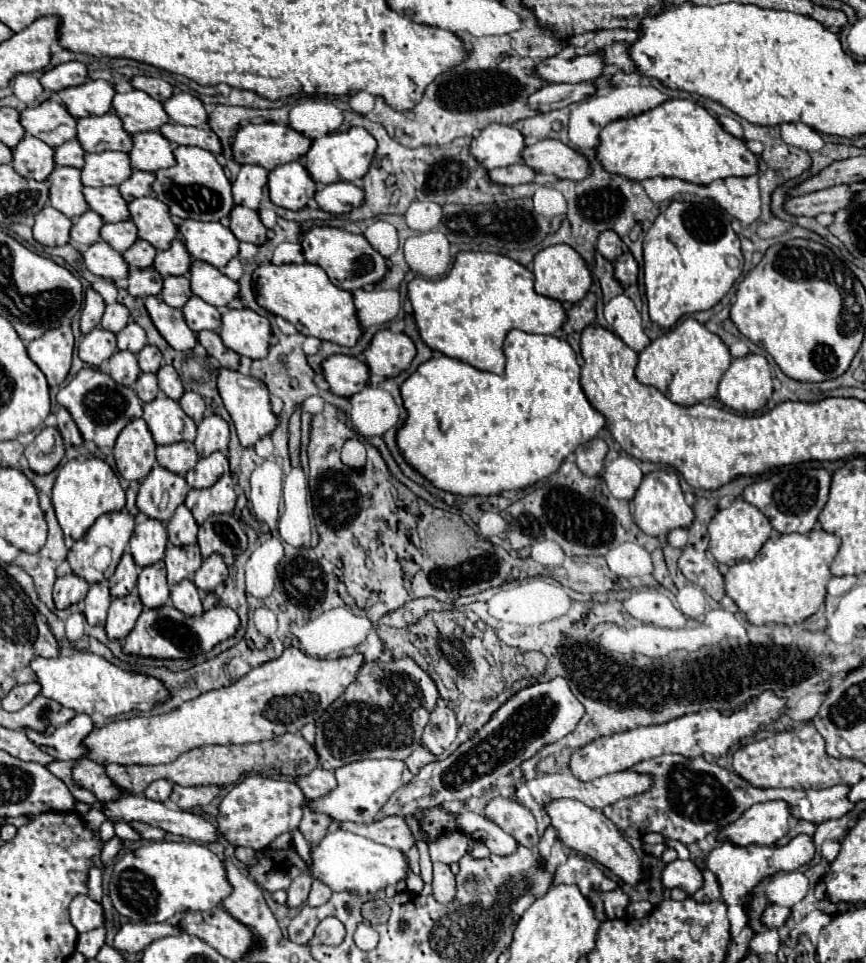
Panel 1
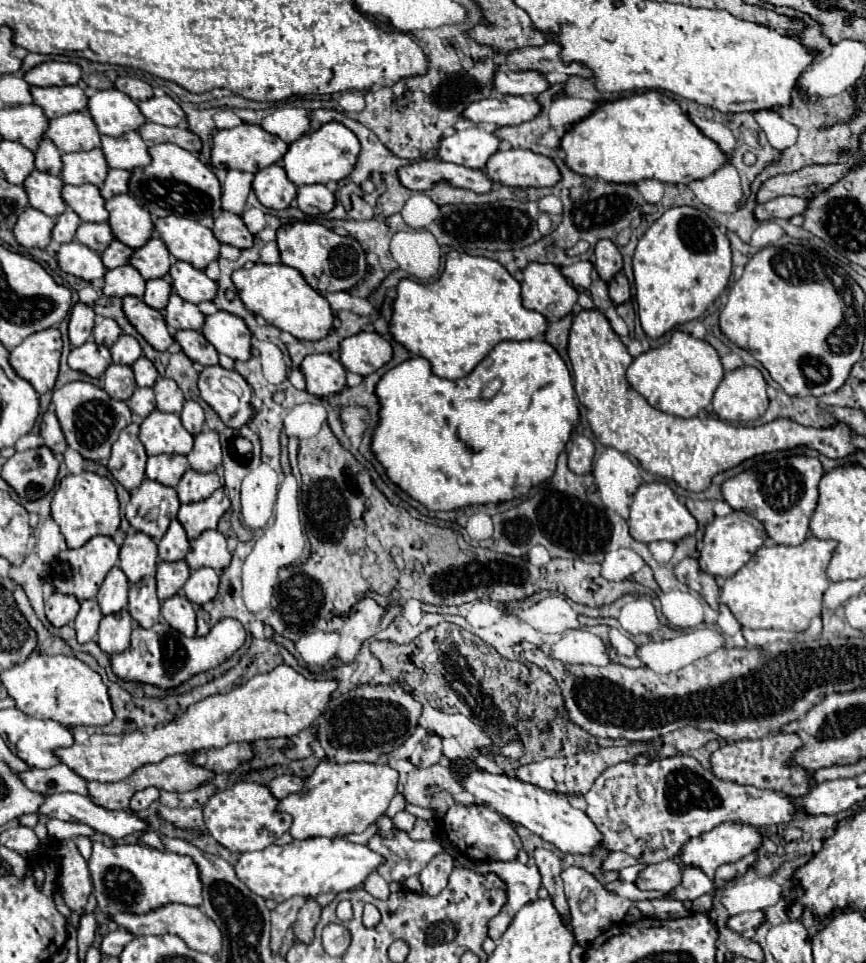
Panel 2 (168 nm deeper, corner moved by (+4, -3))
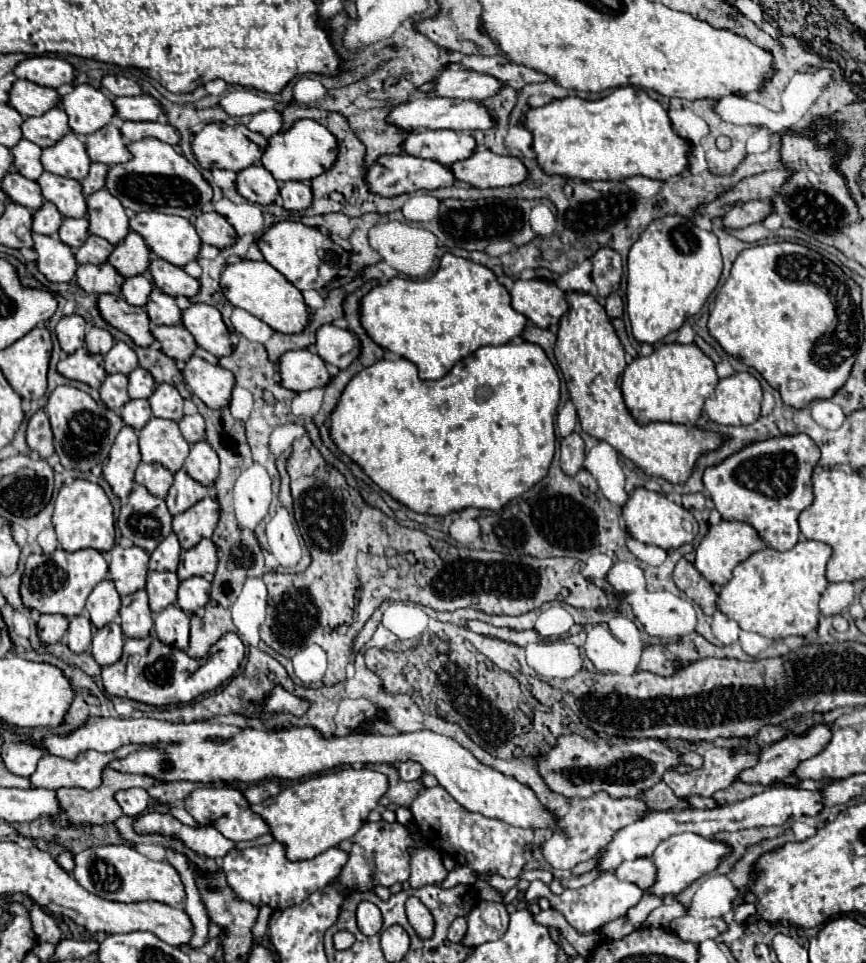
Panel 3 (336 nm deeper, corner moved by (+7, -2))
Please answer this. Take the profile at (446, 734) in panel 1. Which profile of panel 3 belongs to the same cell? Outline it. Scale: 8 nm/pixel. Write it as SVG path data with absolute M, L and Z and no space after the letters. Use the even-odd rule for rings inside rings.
M402 761L402 763L396 763L396 769L400 773L400 777L404 781L414 781L414 779L420 779L422 777L422 765L418 761Z

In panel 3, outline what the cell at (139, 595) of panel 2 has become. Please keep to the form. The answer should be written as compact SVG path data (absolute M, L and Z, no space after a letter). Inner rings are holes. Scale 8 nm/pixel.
M144 589L124 595L120 607L120 625L126 637L146 637L152 631L154 619L148 605L148 593Z

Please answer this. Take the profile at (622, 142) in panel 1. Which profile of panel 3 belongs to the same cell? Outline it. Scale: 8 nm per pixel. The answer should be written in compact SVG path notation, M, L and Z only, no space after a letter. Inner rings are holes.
M618 87L610 95L596 101L588 101L580 97L558 99L544 107L530 109L526 113L524 125L534 133L532 149L536 151L538 165L546 173L556 173L570 179L622 181L634 175L642 175L642 177L666 181L670 177L682 175L690 165L688 161L690 143L674 131L668 111L658 101L648 97L644 89L638 87Z

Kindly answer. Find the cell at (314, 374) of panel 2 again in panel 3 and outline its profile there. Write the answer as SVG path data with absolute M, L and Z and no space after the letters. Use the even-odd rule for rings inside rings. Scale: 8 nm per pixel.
M308 349L288 351L280 359L278 367L282 375L282 387L292 389L296 393L310 391L316 387L326 387L332 379L324 359Z

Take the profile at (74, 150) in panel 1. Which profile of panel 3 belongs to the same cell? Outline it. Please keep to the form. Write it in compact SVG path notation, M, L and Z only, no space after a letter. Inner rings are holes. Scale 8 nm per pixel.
M22 139L22 143L18 143L18 147L12 149L12 155L14 155L14 167L20 175L28 179L38 179L44 173L44 167L40 161L42 149L36 143Z

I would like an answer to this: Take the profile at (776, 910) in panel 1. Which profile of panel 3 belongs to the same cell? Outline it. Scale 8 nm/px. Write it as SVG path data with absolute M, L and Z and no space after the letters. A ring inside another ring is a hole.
M684 915L684 917L674 919L670 923L670 929L680 939L702 943L704 939L716 939L720 933L724 933L728 929L728 923L724 919L702 919L702 917Z

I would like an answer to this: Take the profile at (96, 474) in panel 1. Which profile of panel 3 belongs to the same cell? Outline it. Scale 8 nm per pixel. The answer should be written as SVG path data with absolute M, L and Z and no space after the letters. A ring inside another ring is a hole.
M74 479L70 485L62 485L54 503L52 523L64 551L78 551L78 549L94 547L106 553L114 545L112 503L98 483L92 483L86 479Z

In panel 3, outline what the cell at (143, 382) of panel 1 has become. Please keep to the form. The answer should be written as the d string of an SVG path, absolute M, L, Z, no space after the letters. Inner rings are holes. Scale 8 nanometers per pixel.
M130 399L124 407L122 407L122 419L126 425L134 427L136 431L142 429L148 419L152 417L152 411L150 411L150 405L146 399Z

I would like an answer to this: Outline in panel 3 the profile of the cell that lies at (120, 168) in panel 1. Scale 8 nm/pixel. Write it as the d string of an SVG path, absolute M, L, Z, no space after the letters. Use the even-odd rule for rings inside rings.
M66 135L54 147L42 151L42 165L54 175L84 181L92 161L84 141L80 141L78 135Z

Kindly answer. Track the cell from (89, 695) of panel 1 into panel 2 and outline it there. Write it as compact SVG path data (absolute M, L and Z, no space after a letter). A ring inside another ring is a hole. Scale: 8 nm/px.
M31 654L25 662L3 670L1 684L9 698L15 700L15 708L25 716L41 716L67 728L105 726L113 720L113 706L101 676L73 656Z

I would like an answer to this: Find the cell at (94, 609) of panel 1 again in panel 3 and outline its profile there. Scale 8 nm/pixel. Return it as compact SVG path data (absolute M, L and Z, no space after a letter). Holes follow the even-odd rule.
M76 615L70 619L68 627L68 647L74 653L82 653L90 649L92 641L92 621L88 615Z

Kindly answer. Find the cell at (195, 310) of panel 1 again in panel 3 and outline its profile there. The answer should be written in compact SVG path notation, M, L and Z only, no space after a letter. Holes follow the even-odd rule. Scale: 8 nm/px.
M154 289L148 297L148 317L152 325L180 325L182 309L176 305L176 299Z

